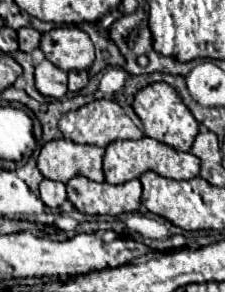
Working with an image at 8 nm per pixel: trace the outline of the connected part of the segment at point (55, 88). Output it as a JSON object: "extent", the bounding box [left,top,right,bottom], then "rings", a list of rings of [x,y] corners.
{"extent":[35,60,67,98],"rings":[[[43,60],[35,68],[35,86],[43,96],[63,98],[67,94],[67,72],[63,72],[49,60]]]}

